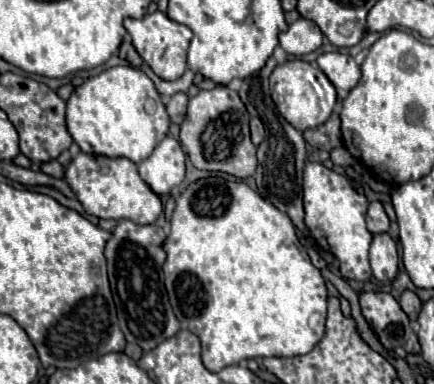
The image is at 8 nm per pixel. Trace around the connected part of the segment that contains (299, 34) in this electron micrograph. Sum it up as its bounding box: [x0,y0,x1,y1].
[279,18,323,56]

